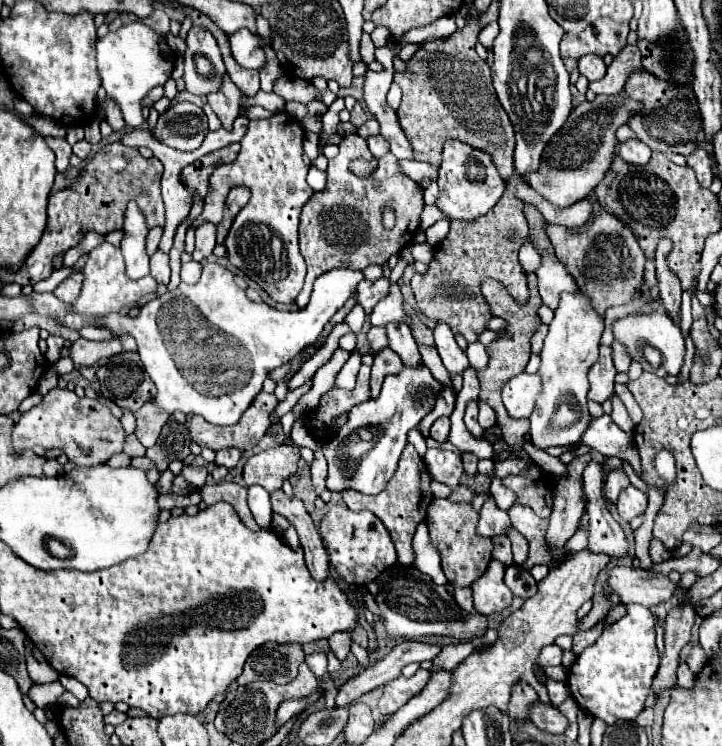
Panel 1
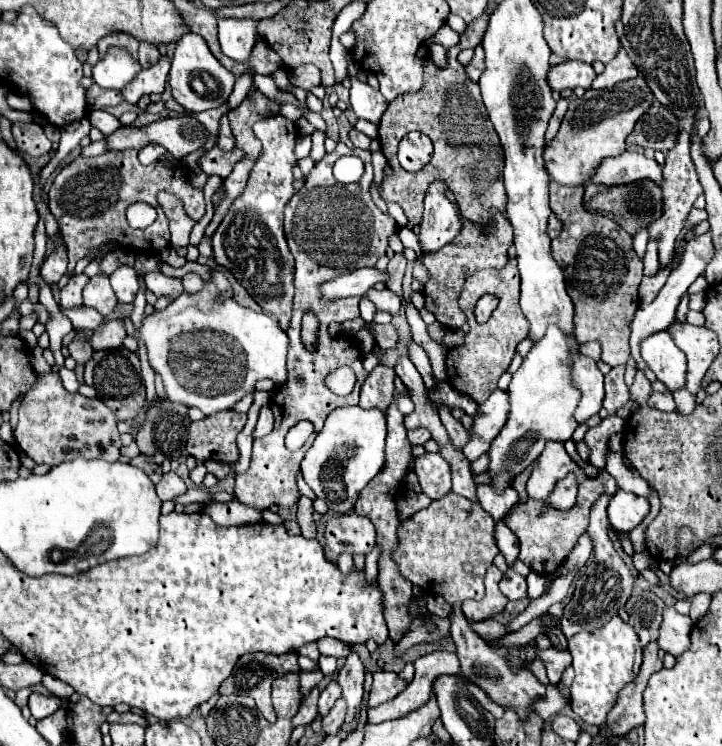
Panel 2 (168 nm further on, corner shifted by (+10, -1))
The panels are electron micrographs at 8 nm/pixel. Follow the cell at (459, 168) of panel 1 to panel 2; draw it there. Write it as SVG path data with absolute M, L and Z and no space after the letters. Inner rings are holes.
M436 181L428 189L424 199L424 219L420 223L420 233L418 233L418 241L424 255L444 247L460 231L458 207L446 199L444 189L446 183Z

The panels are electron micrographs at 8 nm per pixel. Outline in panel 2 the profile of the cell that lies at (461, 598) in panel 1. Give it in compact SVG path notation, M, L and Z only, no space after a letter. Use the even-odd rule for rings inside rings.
M460 609L452 611L452 627L450 627L450 637L456 643L456 655L460 659L460 675L474 685L480 685L492 701L496 701L504 709L512 709L518 713L520 719L528 719L528 715L534 711L532 703L536 699L542 699L546 693L546 687L526 669L508 669L508 659L500 655L496 649L492 649L484 639L480 639L468 625L464 613Z

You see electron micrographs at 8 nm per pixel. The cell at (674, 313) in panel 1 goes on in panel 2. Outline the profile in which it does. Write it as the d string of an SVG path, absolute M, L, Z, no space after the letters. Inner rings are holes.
M680 121L680 133L676 137L676 145L666 151L666 163L664 163L664 213L658 217L658 221L652 221L648 227L650 237L660 237L658 241L658 255L660 255L660 265L666 267L672 261L674 253L674 241L684 229L684 219L690 213L694 201L698 195L702 195L702 185L698 181L694 163L690 159L690 129L692 121Z

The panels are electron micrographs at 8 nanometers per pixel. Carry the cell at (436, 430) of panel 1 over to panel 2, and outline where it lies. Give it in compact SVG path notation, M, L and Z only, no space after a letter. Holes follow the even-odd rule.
M410 429L410 431L408 431L408 441L410 441L412 445L424 445L428 439L430 439L428 429Z

